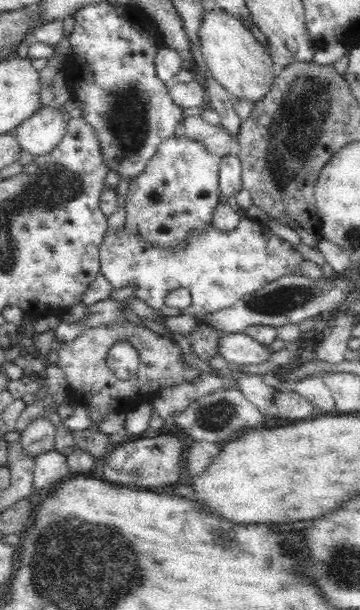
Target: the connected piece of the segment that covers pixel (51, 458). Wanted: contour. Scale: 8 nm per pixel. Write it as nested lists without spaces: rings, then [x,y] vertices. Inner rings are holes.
[[[54,448],[35,457],[34,469],[31,474],[33,475],[33,484],[31,485],[33,492],[52,490],[59,482],[72,476],[66,456]]]

